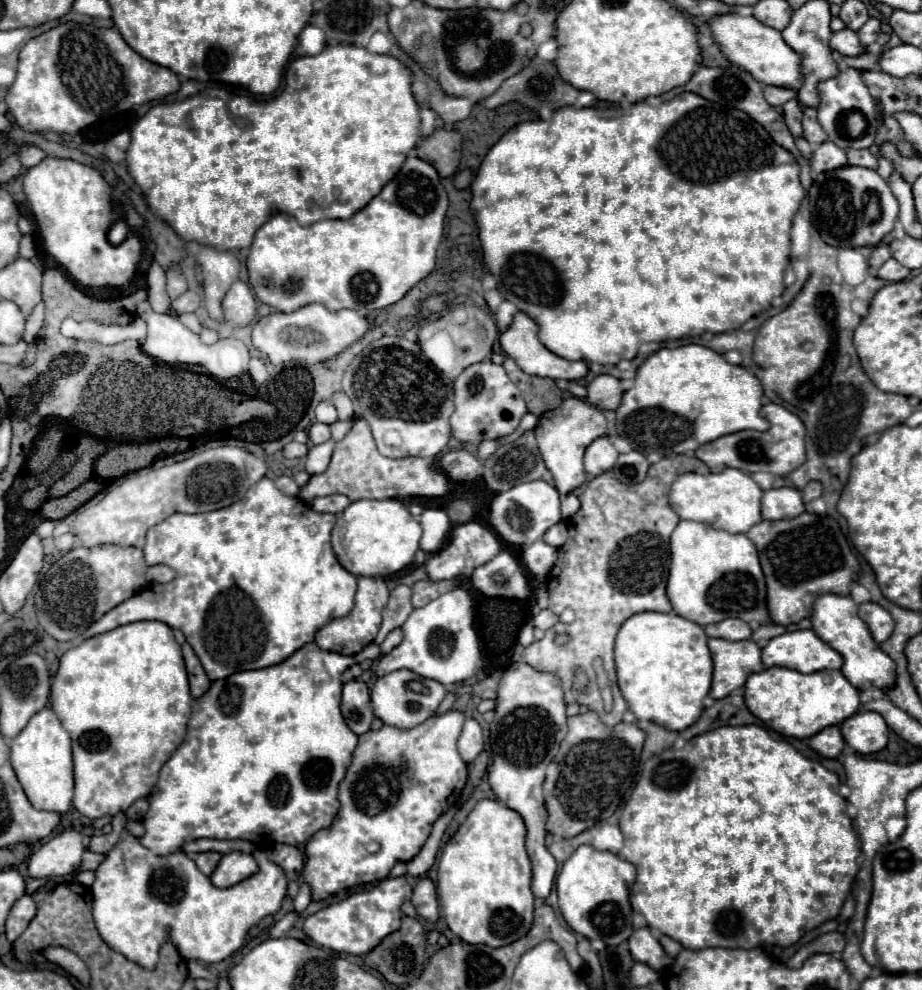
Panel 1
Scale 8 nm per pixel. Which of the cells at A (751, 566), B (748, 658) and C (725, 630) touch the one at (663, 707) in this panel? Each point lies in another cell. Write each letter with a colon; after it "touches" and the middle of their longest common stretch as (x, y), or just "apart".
A: touches (687, 619)
B: touches (712, 667)
C: touches (705, 632)

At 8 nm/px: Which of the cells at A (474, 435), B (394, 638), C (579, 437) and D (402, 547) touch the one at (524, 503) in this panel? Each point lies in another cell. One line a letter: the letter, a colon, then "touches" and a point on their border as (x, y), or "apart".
A: apart
B: apart
C: touches (556, 489)
D: apart

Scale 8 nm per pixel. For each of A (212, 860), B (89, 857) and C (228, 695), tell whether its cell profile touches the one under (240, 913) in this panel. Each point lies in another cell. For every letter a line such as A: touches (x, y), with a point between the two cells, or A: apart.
A: touches (198, 868)
B: touches (101, 863)
C: touches (156, 852)

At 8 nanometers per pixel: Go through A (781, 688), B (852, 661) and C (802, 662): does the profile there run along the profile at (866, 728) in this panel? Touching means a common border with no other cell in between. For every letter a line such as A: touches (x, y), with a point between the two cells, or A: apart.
A: touches (849, 716)
B: apart
C: apart

